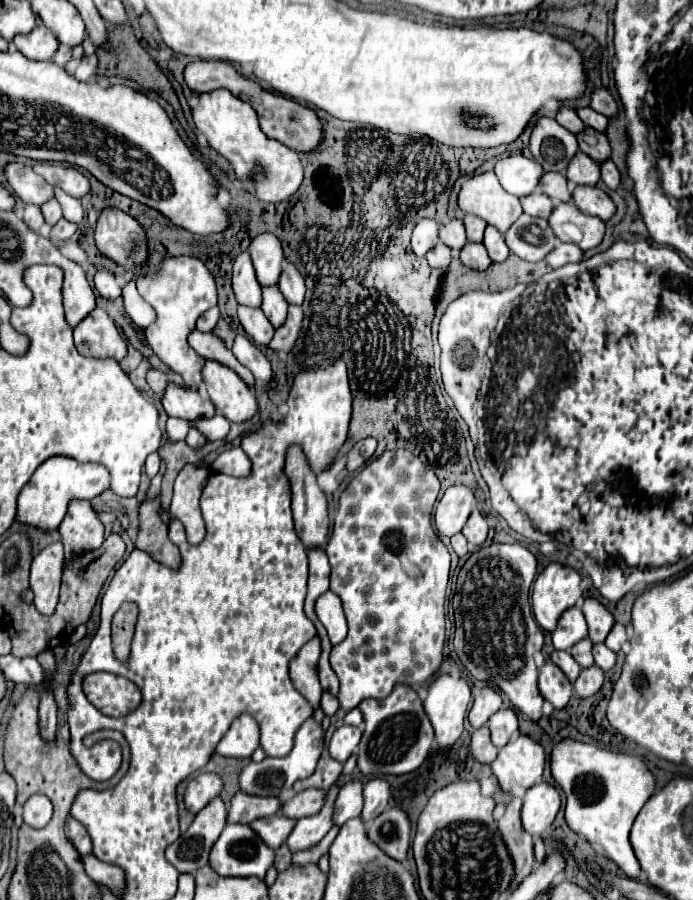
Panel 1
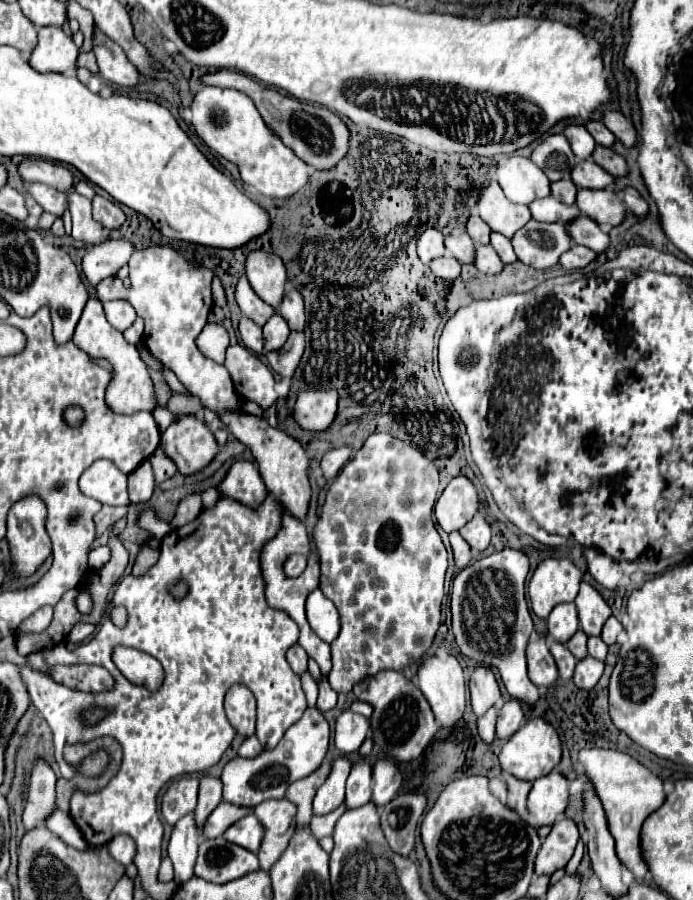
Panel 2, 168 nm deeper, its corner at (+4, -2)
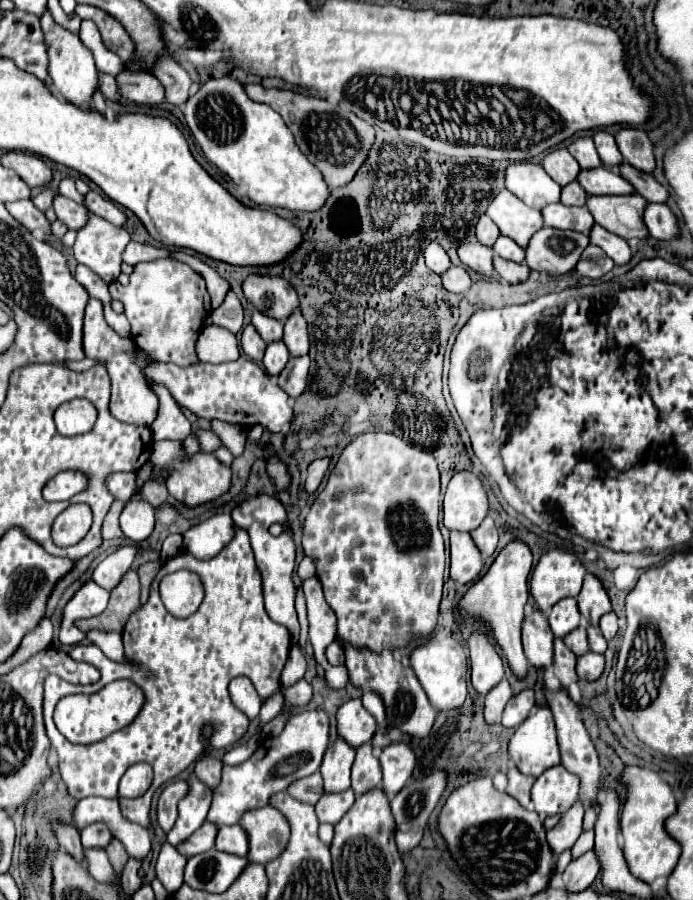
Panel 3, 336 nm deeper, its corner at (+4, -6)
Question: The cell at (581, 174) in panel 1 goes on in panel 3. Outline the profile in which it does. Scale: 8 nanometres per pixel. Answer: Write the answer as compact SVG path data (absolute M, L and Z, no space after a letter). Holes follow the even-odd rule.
M595 167L581 171L577 181L589 195L631 195L635 187L621 177L619 171L607 167Z

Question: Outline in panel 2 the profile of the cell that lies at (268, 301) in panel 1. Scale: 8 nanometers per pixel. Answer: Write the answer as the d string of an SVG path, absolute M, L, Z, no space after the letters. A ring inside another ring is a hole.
M275 311L275 315L271 315L271 319L263 325L263 335L265 335L265 351L275 351L281 349L283 343L287 341L289 335L289 327L287 321L279 315L279 311Z

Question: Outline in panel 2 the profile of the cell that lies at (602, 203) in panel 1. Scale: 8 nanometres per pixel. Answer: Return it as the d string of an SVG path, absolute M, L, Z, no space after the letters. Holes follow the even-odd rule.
M579 189L575 203L583 215L595 219L599 225L619 225L625 215L623 201L609 189Z

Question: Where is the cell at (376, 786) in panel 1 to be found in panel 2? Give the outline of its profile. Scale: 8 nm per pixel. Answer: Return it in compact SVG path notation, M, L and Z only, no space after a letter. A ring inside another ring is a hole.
M381 759L373 767L373 797L371 801L381 809L385 807L401 785L401 773L391 759Z

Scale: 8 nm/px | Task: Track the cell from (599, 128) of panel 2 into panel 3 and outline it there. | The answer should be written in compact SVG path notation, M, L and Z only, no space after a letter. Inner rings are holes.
M599 131L599 133L595 133L593 139L595 139L595 147L597 147L597 153L599 153L601 161L607 167L619 167L619 165L623 165L623 155L619 153L613 135L609 135L605 131Z

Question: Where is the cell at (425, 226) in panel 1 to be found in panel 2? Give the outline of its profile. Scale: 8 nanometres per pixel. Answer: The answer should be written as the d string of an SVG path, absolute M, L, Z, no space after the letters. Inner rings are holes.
M427 229L417 237L417 255L425 265L443 253L445 253L445 247L443 247L441 231Z

